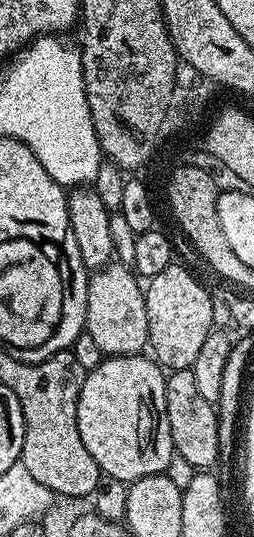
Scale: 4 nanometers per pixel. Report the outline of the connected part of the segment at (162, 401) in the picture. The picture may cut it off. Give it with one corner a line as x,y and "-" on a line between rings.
144,353
102,357
99,365
86,373
77,409
79,436
83,436
83,445
87,452
91,452
91,460
95,460
104,477
123,480
128,484
143,476
163,474
167,464
171,464
171,456
175,451
171,428
167,424
165,379
162,367

